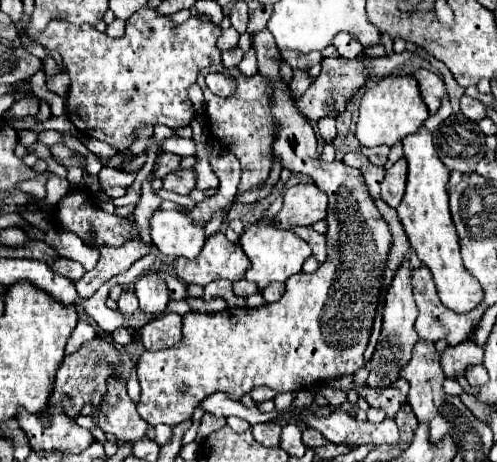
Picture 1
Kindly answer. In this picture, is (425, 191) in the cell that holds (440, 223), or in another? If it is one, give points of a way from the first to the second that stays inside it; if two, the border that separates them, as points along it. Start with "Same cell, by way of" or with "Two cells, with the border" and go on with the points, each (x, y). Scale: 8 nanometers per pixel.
Same cell, by way of (435, 215)

